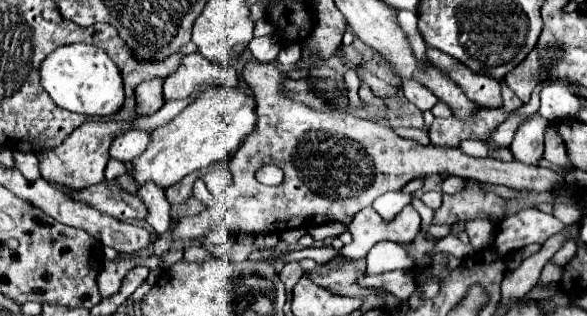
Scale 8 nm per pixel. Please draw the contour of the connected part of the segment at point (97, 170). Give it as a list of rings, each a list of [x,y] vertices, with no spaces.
[[[84,123],[72,135],[64,139],[64,143],[56,149],[48,149],[46,155],[36,155],[40,161],[40,175],[56,185],[62,185],[70,191],[82,191],[90,185],[98,185],[104,181],[104,167],[110,159],[108,147],[114,137],[128,131],[130,123]]]

